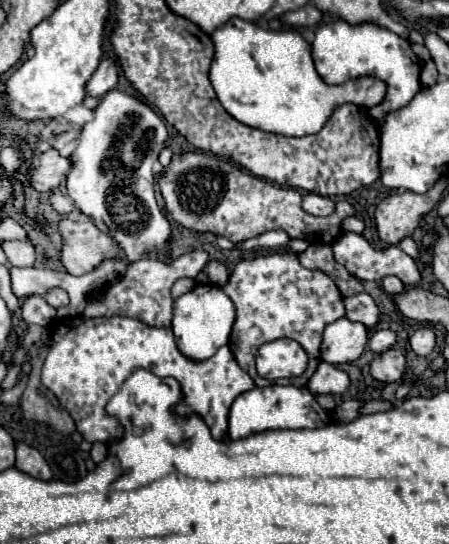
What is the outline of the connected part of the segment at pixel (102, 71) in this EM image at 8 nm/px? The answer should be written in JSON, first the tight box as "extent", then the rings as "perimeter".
{"extent":[86,57,118,97],"perimeter":[[[106,57],[100,61],[96,73],[92,75],[92,79],[88,81],[86,89],[92,97],[104,97],[110,89],[114,89],[118,85],[118,69],[116,69],[116,61]]]}

